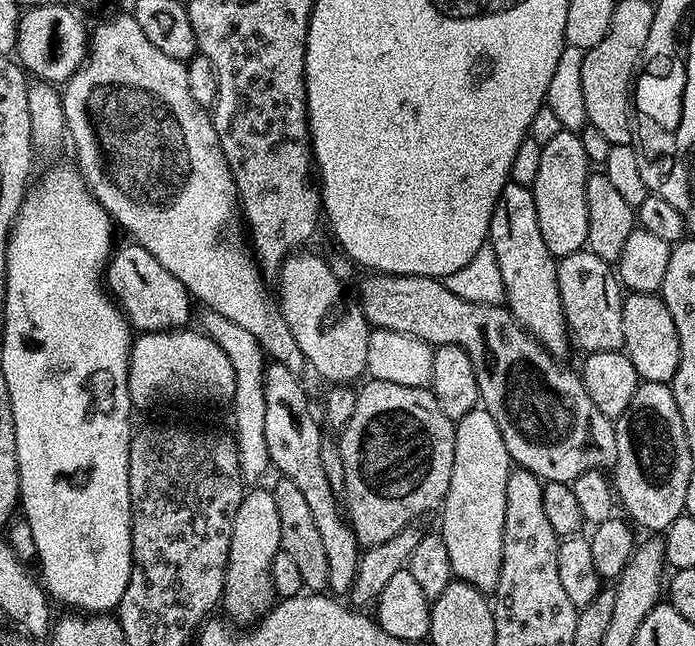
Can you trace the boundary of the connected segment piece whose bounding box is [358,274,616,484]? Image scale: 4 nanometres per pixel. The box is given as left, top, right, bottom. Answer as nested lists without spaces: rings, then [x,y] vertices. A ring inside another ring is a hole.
[[[368,274],[364,281],[360,284],[360,297],[358,303],[364,312],[364,317],[368,319],[372,328],[381,328],[382,330],[394,330],[398,334],[406,334],[413,336],[419,340],[433,346],[441,344],[453,344],[462,350],[466,350],[466,354],[470,358],[470,362],[474,366],[474,378],[478,378],[478,390],[480,391],[480,404],[490,414],[490,418],[494,418],[494,422],[498,422],[498,430],[502,430],[502,442],[506,442],[506,450],[510,454],[513,465],[516,468],[524,468],[527,472],[532,472],[542,482],[550,484],[571,484],[577,480],[583,472],[595,472],[597,470],[608,470],[615,465],[616,462],[616,429],[613,421],[606,418],[606,414],[602,414],[602,410],[598,410],[598,406],[594,406],[594,402],[590,402],[590,394],[586,394],[586,386],[581,382],[579,375],[575,371],[572,372],[557,357],[553,356],[543,344],[534,339],[525,328],[512,317],[507,307],[496,304],[479,304],[476,300],[463,300],[459,291],[448,287],[443,279],[435,276],[389,276],[387,274]]]

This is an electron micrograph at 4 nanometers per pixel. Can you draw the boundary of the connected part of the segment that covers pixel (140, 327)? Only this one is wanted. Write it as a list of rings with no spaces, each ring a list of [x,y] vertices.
[[[127,242],[113,251],[106,265],[106,288],[113,300],[120,305],[120,311],[137,333],[170,332],[183,328],[192,316],[194,301],[186,286],[150,254],[135,242]]]

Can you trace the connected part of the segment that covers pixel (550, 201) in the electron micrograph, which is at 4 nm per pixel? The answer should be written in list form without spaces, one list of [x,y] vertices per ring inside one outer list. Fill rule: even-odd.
[[[561,131],[542,145],[542,163],[538,166],[538,178],[531,184],[534,206],[538,210],[538,230],[542,230],[542,242],[559,258],[581,251],[588,242],[588,215],[586,214],[586,182],[590,165],[586,150],[575,132]]]

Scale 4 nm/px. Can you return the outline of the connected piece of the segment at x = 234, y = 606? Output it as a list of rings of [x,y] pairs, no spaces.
[[[264,486],[245,491],[230,530],[230,554],[224,579],[222,608],[228,611],[226,616],[229,621],[237,625],[244,624],[240,626],[257,623],[278,600],[270,578],[270,566],[282,550],[282,525],[278,522],[278,502],[274,502],[274,494],[267,487],[260,487]]]

